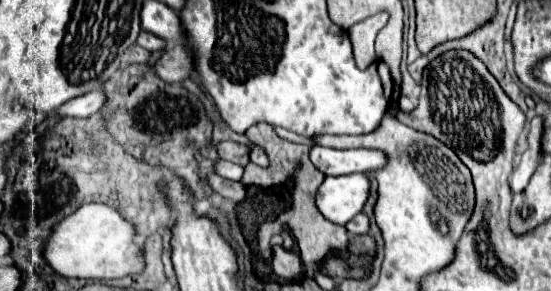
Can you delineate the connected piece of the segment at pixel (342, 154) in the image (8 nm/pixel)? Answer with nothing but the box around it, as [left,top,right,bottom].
[310,146,388,176]

